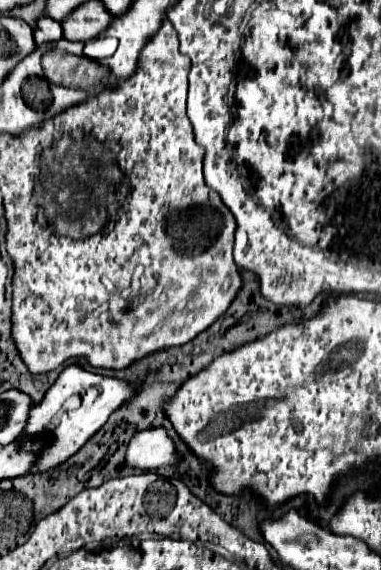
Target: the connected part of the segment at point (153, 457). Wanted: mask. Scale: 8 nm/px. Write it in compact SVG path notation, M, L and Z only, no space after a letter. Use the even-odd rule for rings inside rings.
M164 426L136 432L126 450L126 464L132 468L154 470L162 466L178 466L180 462L182 456Z

